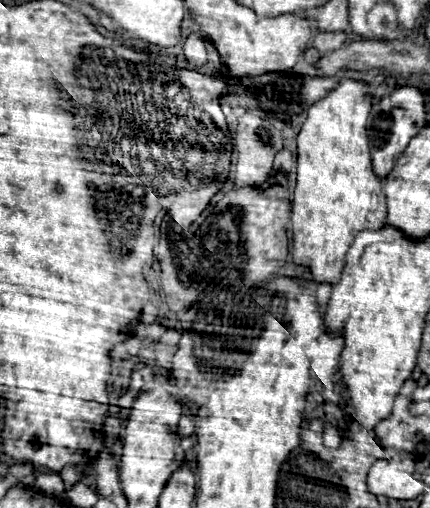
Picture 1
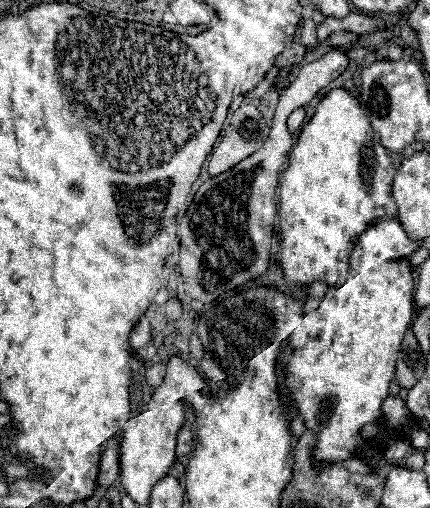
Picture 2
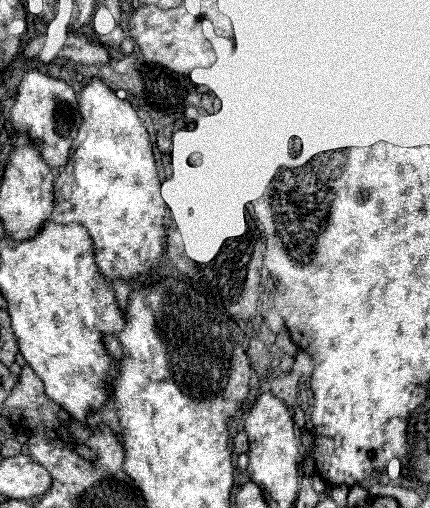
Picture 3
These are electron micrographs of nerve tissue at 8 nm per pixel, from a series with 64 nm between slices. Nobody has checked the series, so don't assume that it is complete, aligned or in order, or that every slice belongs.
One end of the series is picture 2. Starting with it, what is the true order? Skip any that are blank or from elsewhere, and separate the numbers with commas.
2, 3, 1

